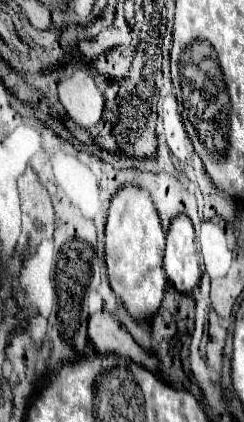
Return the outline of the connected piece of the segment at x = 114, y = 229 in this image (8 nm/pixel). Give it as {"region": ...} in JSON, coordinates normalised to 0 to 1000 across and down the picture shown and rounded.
{"region":[[[496,443],[455,472],[430,533],[430,618],[447,671],[512,732],[553,756],[602,756],[643,742],[676,699],[684,656],[668,642],[676,547],[660,538],[619,462],[578,443]]]}

